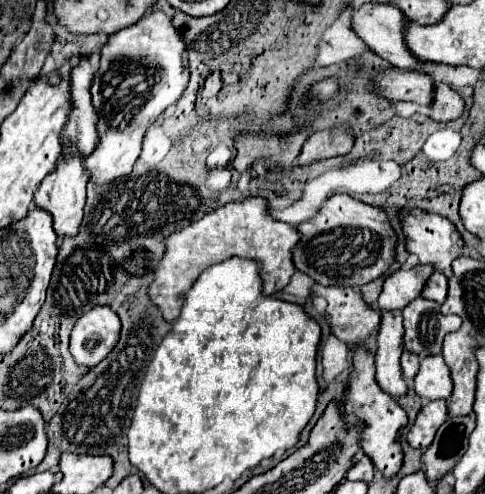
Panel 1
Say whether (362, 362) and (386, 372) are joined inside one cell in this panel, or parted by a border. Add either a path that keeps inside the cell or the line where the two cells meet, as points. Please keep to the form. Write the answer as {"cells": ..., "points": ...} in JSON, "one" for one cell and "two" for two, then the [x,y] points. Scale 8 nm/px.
{"cells":"two","points":[[374,356],[376,366],[375,380],[377,381],[379,388],[381,388],[383,392],[389,394],[391,398],[394,398],[396,401],[398,401]]}

